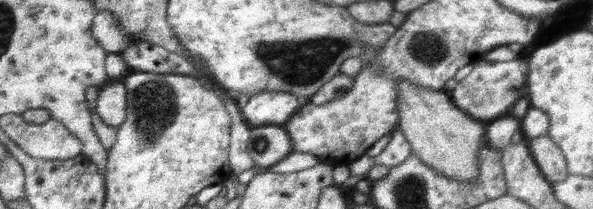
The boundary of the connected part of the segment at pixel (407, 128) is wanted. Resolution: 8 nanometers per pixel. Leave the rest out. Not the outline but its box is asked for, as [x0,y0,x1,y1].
[397,80,486,183]

